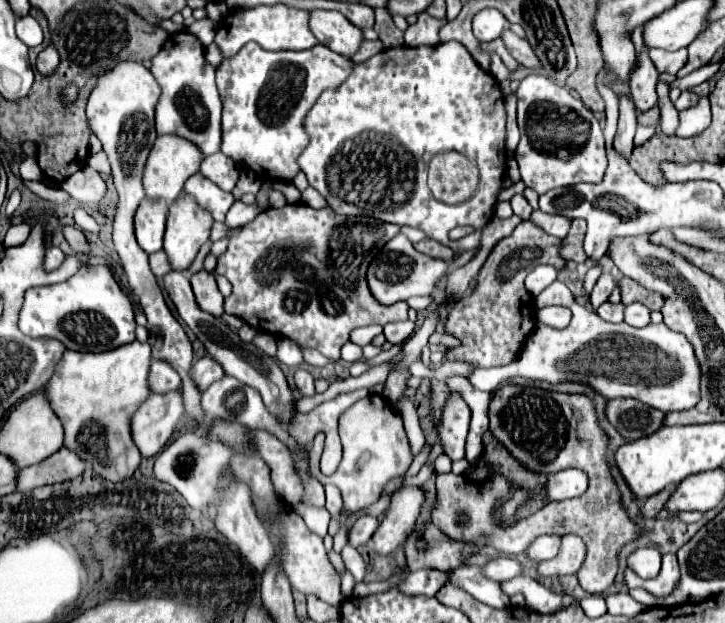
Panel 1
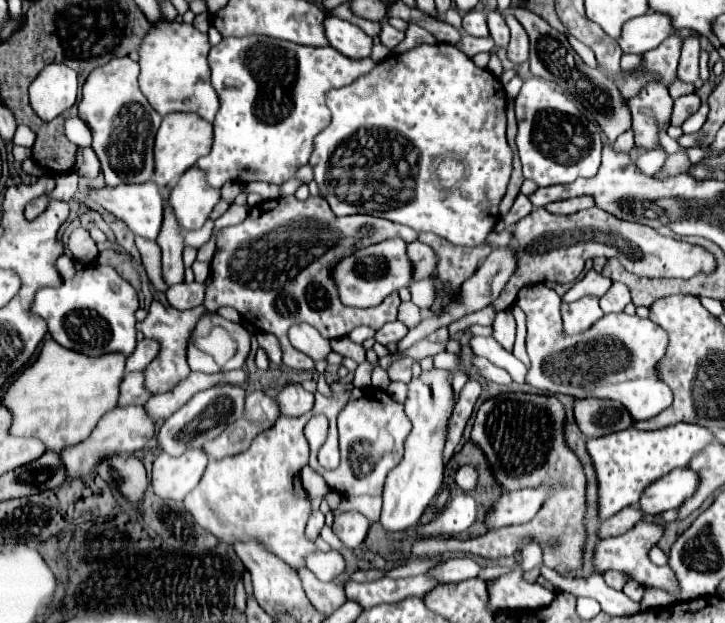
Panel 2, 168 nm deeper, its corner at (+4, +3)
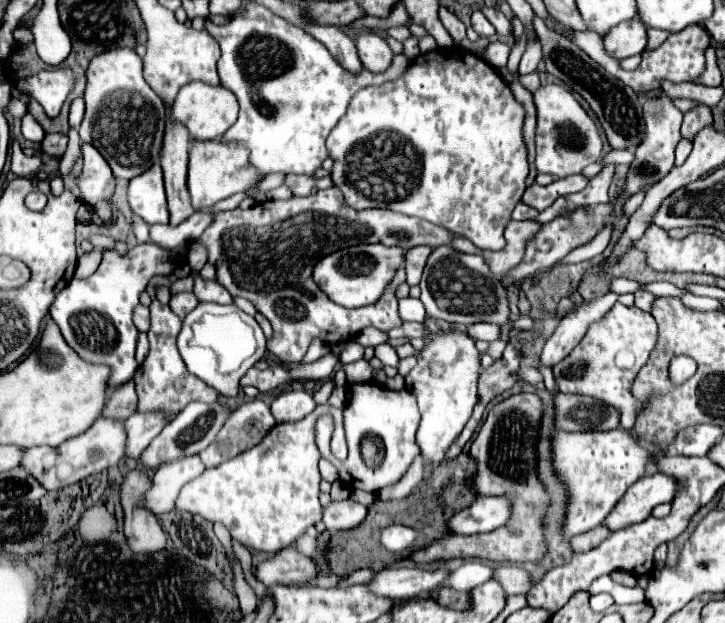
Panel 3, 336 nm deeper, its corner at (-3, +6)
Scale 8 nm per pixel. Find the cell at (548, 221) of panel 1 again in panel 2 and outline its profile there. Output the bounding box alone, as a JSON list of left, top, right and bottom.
[545,197,595,215]

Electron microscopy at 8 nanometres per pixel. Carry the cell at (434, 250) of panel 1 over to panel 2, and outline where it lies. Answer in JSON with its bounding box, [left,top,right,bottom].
[407,241,437,281]

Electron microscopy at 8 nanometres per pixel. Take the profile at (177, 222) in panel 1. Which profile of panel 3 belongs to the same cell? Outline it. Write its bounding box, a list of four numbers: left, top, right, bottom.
[188,140,260,212]

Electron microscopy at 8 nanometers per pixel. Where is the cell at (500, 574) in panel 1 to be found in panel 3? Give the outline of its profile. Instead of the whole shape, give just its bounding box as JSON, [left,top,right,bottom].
[370,568,450,600]

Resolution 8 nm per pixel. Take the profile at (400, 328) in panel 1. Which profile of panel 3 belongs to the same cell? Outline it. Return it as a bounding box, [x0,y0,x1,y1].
[388,322,424,338]

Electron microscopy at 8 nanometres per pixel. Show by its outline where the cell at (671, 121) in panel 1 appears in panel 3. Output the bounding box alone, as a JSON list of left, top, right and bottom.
[676,138,692,164]

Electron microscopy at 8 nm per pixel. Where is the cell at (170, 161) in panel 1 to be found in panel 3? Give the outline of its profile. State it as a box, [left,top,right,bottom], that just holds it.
[172,82,238,140]

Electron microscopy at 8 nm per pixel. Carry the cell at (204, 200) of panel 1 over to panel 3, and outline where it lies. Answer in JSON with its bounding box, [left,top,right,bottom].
[205,6,410,176]

